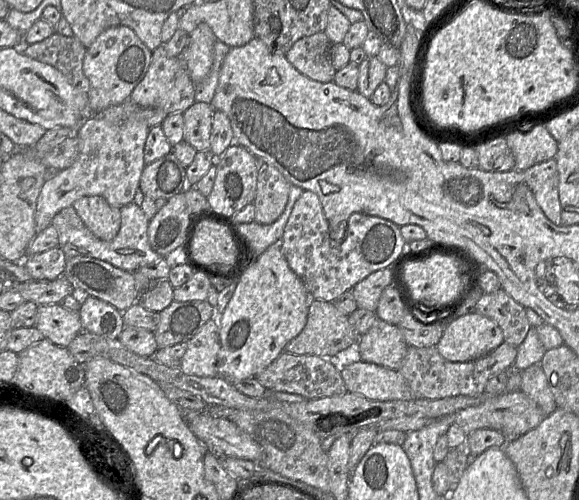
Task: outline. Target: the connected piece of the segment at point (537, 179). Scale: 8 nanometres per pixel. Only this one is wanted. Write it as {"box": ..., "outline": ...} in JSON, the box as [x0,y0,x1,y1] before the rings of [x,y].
{"box":[524,158,562,225],"outline":[[[554,158],[524,171],[525,181],[545,216],[555,225],[562,225],[559,201],[559,175]]]}

